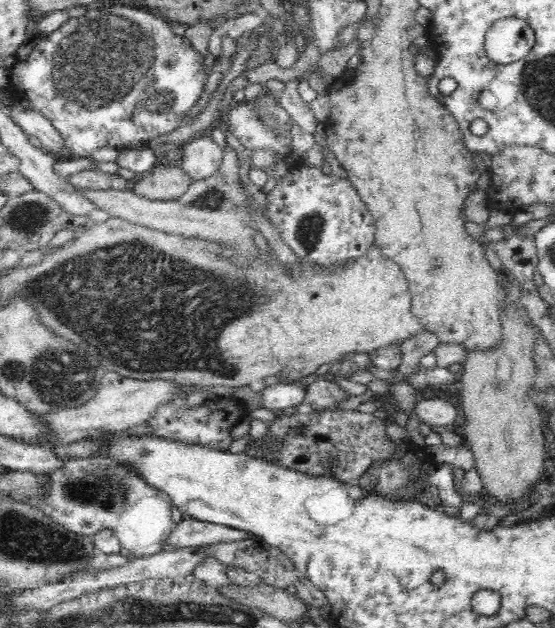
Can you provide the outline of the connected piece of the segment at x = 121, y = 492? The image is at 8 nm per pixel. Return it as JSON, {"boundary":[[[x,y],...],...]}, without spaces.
{"boundary":[[[94,453],[90,457],[72,457],[72,459],[67,458],[67,462],[63,464],[54,471],[48,472],[45,475],[45,482],[41,485],[41,490],[35,495],[30,496],[26,494],[22,499],[22,503],[29,505],[30,507],[35,507],[38,511],[41,511],[44,515],[47,515],[52,521],[58,523],[62,527],[66,527],[73,531],[74,533],[83,535],[83,536],[93,536],[98,534],[98,531],[110,530],[116,539],[119,539],[122,547],[125,547],[130,551],[130,553],[136,557],[144,557],[147,555],[152,555],[158,551],[161,551],[161,547],[164,545],[165,541],[169,538],[170,532],[174,529],[176,523],[172,520],[172,503],[168,493],[160,488],[152,486],[132,464],[128,462],[118,462],[115,457],[107,457],[105,453]]]}

